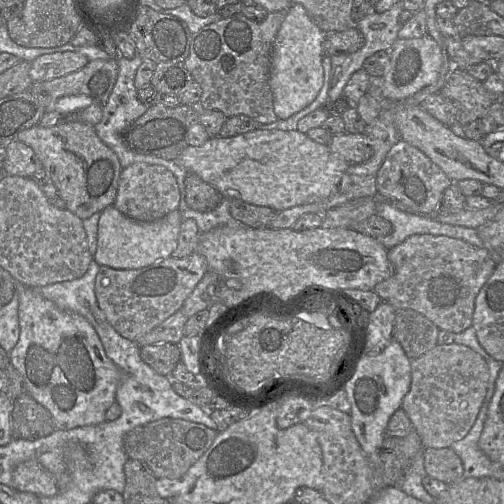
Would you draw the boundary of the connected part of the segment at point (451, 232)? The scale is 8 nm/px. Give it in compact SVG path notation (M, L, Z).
M379 199L376 214L392 224L392 232L389 235L375 238L388 250L416 234L448 236L463 240L477 248L485 248L477 229L443 224L432 216L405 212L384 199Z

